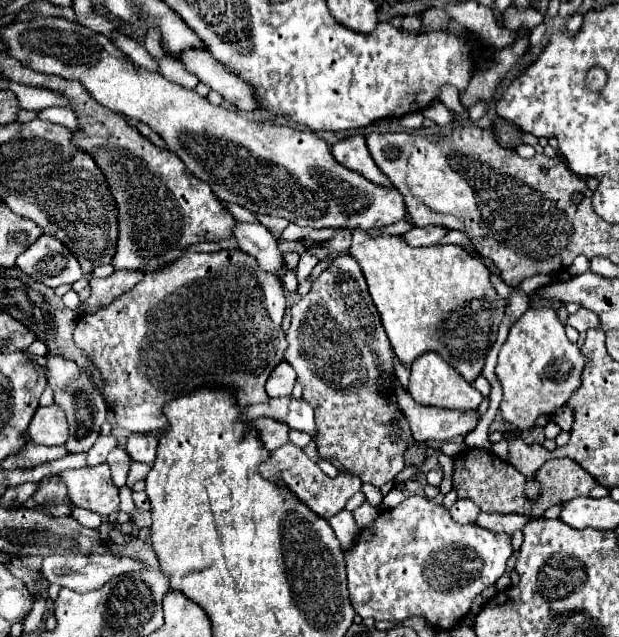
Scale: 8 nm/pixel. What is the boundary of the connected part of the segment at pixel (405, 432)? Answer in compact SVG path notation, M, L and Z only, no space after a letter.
M339 255L331 261L331 265L319 275L313 283L311 291L301 297L291 307L291 327L287 331L287 351L285 361L295 369L297 381L303 387L303 399L315 411L317 435L313 437L317 451L323 459L339 461L349 473L361 477L363 483L371 483L375 487L383 487L395 479L397 473L405 467L405 453L409 449L411 429L397 401L381 389L383 373L387 381L393 381L395 365L393 365L393 349L381 325L379 313L369 297L365 277L349 255Z

